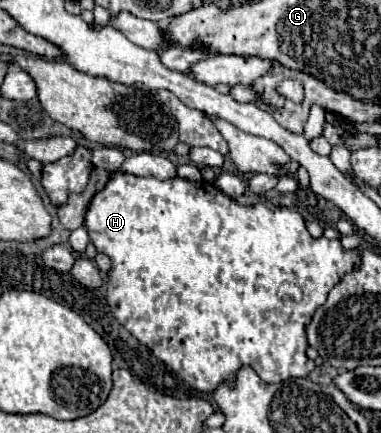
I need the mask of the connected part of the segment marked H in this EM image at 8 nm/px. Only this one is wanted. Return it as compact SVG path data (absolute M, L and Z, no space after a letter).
M116 172L112 174L110 182L100 190L84 216L84 224L88 228L90 240L94 242L98 252L104 252L112 260L112 268L108 272L108 286L106 286L106 302L112 310L112 316L134 336L138 342L142 342L160 362L164 362L176 376L180 376L186 384L200 392L214 392L220 384L234 384L236 372L244 366L250 366L256 370L256 374L268 382L268 384L278 384L286 378L296 378L296 376L308 376L314 370L314 360L306 356L308 348L308 338L306 338L306 326L310 324L314 312L326 302L326 296L330 288L334 288L346 274L358 270L362 256L358 250L346 250L342 248L340 240L328 240L328 238L312 238L306 230L304 218L300 216L298 210L294 208L268 208L264 204L254 204L254 206L242 206L236 200L228 198L222 194L214 184L208 184L204 180L200 182L190 182L184 178L168 178L168 180L158 180L154 176L140 178L132 174L122 174Z

